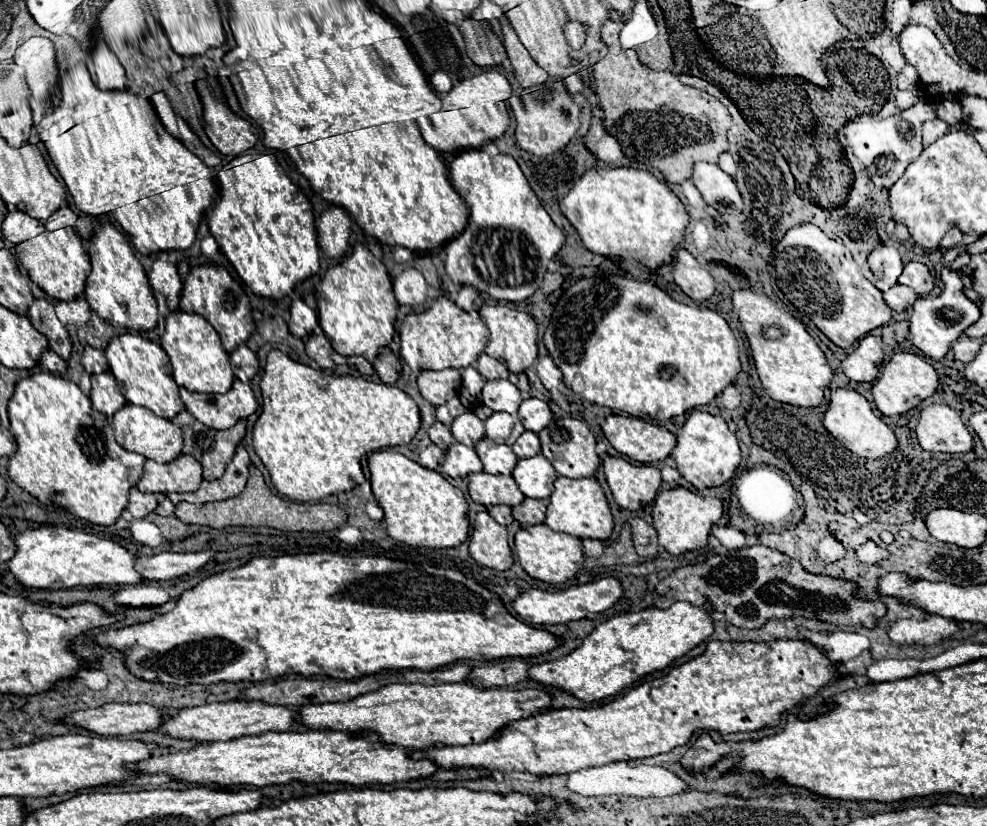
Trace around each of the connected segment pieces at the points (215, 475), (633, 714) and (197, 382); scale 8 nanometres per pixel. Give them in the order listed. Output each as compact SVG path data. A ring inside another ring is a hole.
M180 411L172 419L172 423L176 423L184 433L182 453L188 453L198 459L204 469L206 481L214 481L224 475L224 469L232 461L234 451L246 431L244 419L240 419L234 427L226 431L216 431L196 421L188 411Z
M774 639L762 643L724 643L710 641L706 651L690 659L684 665L670 669L666 675L650 679L638 687L632 687L626 695L616 697L604 705L590 705L586 709L558 709L536 713L526 719L518 719L500 729L484 743L466 747L430 747L410 751L412 759L428 759L440 769L478 769L480 773L510 773L524 771L534 775L568 775L586 767L600 767L612 761L644 759L658 753L668 753L678 745L686 745L696 731L714 729L720 733L756 731L762 727L774 727L780 715L802 701L816 695L818 689L830 685L838 675L836 663L826 659L826 653L808 641L800 639Z
M172 311L166 317L165 331L160 345L168 357L178 385L196 393L226 393L232 387L234 373L230 369L228 353L220 345L218 333L204 321L204 317L186 311Z

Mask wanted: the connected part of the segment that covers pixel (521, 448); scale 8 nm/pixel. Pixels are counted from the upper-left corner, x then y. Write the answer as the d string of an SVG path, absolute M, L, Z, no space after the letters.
M524 431L524 433L518 437L518 441L512 445L512 449L514 449L514 453L516 453L518 457L532 457L532 455L540 453L540 439L538 439L538 435L532 433L532 431Z

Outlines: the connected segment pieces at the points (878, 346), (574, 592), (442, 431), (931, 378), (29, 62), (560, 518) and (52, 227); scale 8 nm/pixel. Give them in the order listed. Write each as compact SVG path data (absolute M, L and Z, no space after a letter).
M866 335L860 339L858 347L842 361L842 371L848 379L858 383L874 381L878 375L878 369L884 361L884 349L882 349L882 337Z
M604 577L604 579L576 585L564 591L528 589L514 601L514 609L518 617L530 625L556 625L556 623L568 623L568 621L586 619L596 613L602 613L610 609L620 597L622 597L622 583L616 577Z
M436 421L436 423L428 429L428 435L430 435L430 439L432 439L442 451L446 451L446 449L454 443L454 437L452 437L450 429L448 429L446 425L442 425L440 421Z
M896 353L884 365L878 381L872 385L872 395L882 415L900 415L914 409L922 399L930 397L936 389L938 389L938 373L930 363L926 363L922 357L914 353Z
M34 37L24 41L14 53L14 63L24 67L32 97L40 105L44 105L42 99L48 99L46 95L56 93L58 99L58 67L54 59L54 43L50 39Z
M556 477L554 493L550 495L544 523L552 531L566 531L578 539L600 539L600 541L608 539L614 529L606 495L594 477L580 477L580 479Z
M60 207L56 213L52 213L52 215L44 221L44 227L46 227L48 231L56 231L56 229L74 225L76 219L78 219L78 215L76 215L70 207Z

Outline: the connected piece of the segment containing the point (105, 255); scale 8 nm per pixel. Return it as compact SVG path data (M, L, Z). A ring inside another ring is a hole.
M106 219L98 221L98 227L90 239L88 255L92 261L92 271L86 279L84 297L100 319L108 321L116 329L150 331L158 321L158 307L148 283L146 271L138 257L134 255L128 239Z

